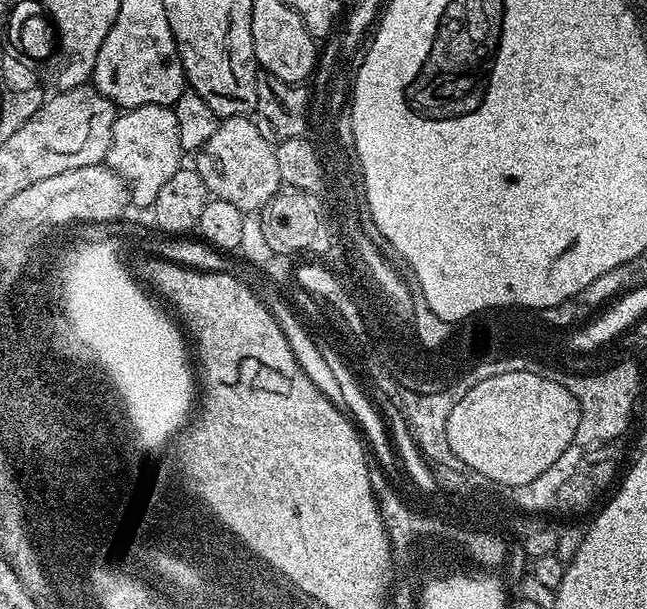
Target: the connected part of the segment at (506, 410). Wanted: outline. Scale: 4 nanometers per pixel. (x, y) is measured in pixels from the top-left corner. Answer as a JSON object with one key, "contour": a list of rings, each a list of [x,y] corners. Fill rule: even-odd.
{"contour":[[[493,371],[490,377],[484,382],[478,382],[473,389],[470,390],[464,398],[462,398],[450,412],[450,418],[446,422],[446,438],[450,442],[450,450],[454,450],[457,461],[463,467],[477,471],[478,474],[485,475],[492,483],[499,485],[501,488],[517,488],[526,482],[534,482],[534,478],[538,478],[538,474],[542,474],[542,470],[546,470],[558,459],[558,454],[562,454],[568,448],[573,447],[576,431],[578,430],[578,418],[580,417],[580,407],[574,398],[574,394],[570,394],[568,390],[558,382],[551,381],[546,375],[538,373],[510,373],[502,374],[500,371]]]}

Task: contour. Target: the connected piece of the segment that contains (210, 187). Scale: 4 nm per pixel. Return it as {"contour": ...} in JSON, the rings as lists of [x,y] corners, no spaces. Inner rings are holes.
{"contour":[[[248,116],[221,119],[218,130],[195,153],[194,160],[196,172],[206,182],[209,197],[230,202],[246,214],[259,213],[282,188],[276,149],[262,138],[255,119]]]}

